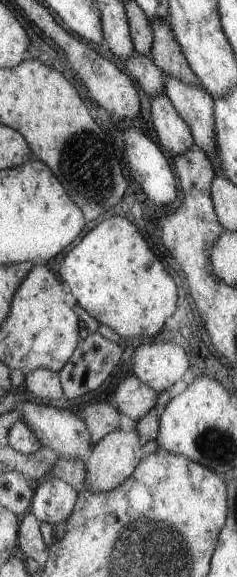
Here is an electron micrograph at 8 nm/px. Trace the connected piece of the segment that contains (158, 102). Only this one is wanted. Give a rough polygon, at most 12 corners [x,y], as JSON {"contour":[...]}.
{"contour":[[164,92],[149,101],[160,146],[172,158],[194,144]]}

